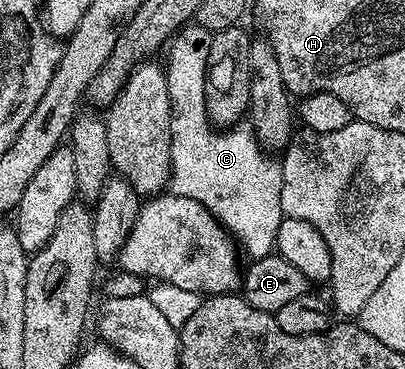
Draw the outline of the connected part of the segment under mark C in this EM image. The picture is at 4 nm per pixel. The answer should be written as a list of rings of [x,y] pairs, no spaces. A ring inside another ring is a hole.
[[[186,25],[173,36],[167,47],[169,63],[167,62],[165,76],[169,86],[169,104],[173,107],[171,169],[167,187],[172,194],[199,201],[199,205],[207,208],[221,222],[221,226],[239,244],[240,250],[244,254],[245,251],[249,254],[250,260],[262,259],[264,255],[274,254],[279,225],[283,218],[281,164],[276,158],[273,160],[269,156],[272,154],[263,146],[262,140],[258,138],[252,126],[238,125],[228,129],[218,129],[210,123],[205,104],[205,71],[212,40],[213,32],[196,25]]]

